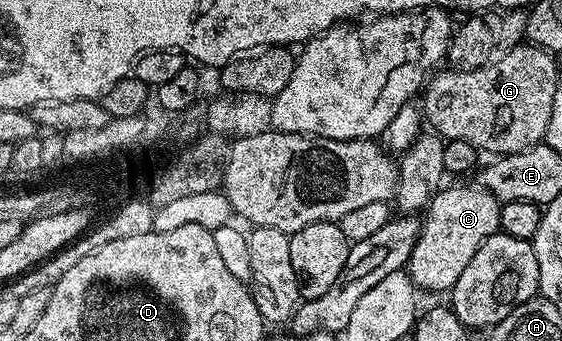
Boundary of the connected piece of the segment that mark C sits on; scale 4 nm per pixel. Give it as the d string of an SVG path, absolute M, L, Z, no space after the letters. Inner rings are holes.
M478 184L449 186L440 189L426 207L427 219L425 217L422 219L419 238L415 241L415 247L411 253L411 261L405 267L411 276L411 281L420 291L450 291L451 287L457 284L457 276L461 276L461 272L465 272L469 260L473 260L473 256L477 256L477 248L481 248L481 244L485 244L485 240L489 240L489 236L493 236L499 230L499 207L501 204L488 190Z

